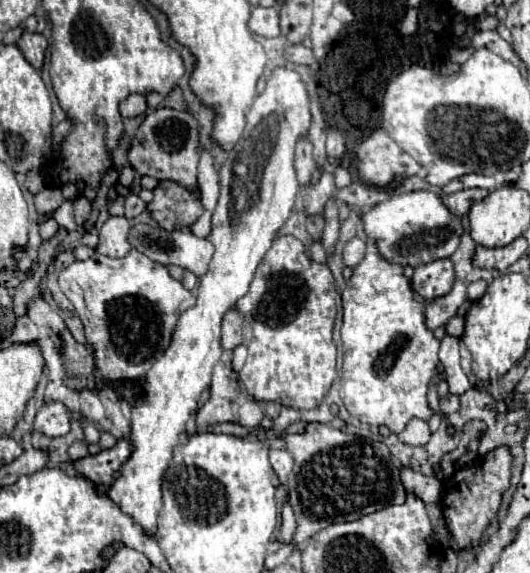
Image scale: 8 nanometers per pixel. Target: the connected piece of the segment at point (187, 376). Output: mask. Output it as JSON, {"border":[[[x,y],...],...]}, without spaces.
{"border":[[[286,67],[274,69],[264,91],[248,111],[240,141],[220,169],[220,197],[212,213],[212,231],[206,237],[216,249],[210,269],[200,279],[196,305],[180,315],[170,347],[146,373],[144,397],[132,407],[130,439],[134,453],[122,465],[118,481],[108,491],[110,499],[148,531],[156,531],[156,517],[162,507],[160,485],[172,451],[180,443],[184,425],[196,409],[200,393],[210,385],[214,363],[222,355],[220,323],[224,313],[234,309],[236,301],[248,293],[258,263],[290,217],[300,191],[294,171],[294,149],[296,141],[306,137],[310,129],[310,99],[300,73]]]}

